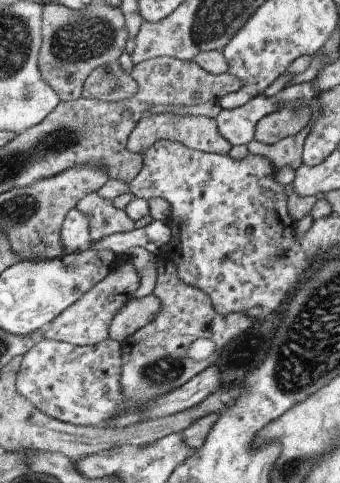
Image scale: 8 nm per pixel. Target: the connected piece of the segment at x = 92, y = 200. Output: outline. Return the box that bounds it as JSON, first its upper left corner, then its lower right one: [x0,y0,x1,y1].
[76,191,135,243]

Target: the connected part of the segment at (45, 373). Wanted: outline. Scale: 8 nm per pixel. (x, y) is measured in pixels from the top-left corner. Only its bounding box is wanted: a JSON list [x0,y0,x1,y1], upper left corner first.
[16,338,129,427]

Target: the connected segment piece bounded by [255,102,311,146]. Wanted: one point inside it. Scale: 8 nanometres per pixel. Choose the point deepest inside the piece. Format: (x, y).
(284, 122)

